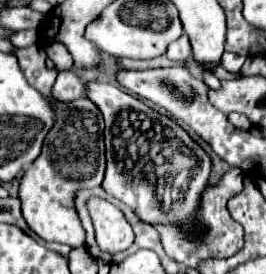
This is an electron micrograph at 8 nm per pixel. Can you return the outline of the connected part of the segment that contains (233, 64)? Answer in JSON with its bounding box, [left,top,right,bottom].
[222,52,244,74]

